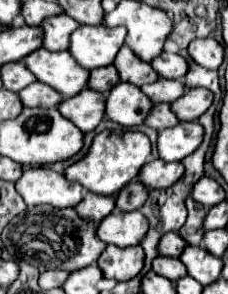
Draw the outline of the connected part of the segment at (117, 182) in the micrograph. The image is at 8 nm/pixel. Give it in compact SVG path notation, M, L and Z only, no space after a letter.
M101 131L95 135L89 151L83 159L75 161L65 169L65 177L69 181L81 183L87 191L97 195L117 195L129 181L133 181L139 173L139 167L147 163L151 153L151 141L141 131Z

